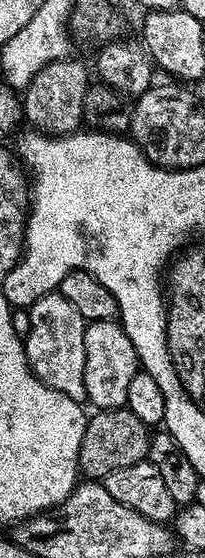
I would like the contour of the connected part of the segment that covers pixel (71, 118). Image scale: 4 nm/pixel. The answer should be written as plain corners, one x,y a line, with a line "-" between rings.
74,57
56,59
51,65
39,69
35,77
31,77
31,85
23,92
23,119
32,130
41,131
44,135
71,135
83,123
83,97
87,97
87,89
91,82
91,71

